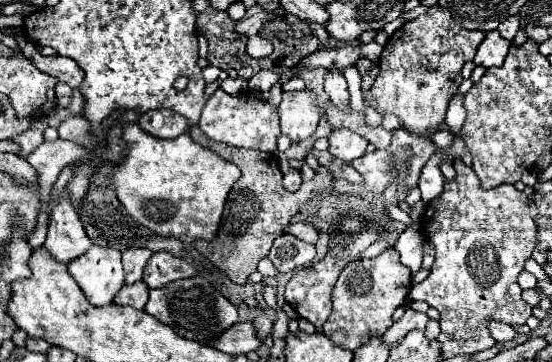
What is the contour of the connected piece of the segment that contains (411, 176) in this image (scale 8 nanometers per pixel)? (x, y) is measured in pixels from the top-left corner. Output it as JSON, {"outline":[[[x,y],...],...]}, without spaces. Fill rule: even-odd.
{"outline":[[[394,130],[392,132],[392,144],[386,150],[376,150],[370,154],[364,154],[362,158],[356,158],[352,166],[364,176],[364,184],[350,184],[346,180],[336,180],[334,190],[336,192],[348,192],[348,194],[360,194],[364,200],[372,202],[380,214],[386,214],[384,204],[386,202],[398,202],[404,200],[406,190],[410,186],[418,184],[418,176],[422,166],[428,162],[428,158],[434,154],[436,144],[430,138],[406,132],[406,130]]]}

